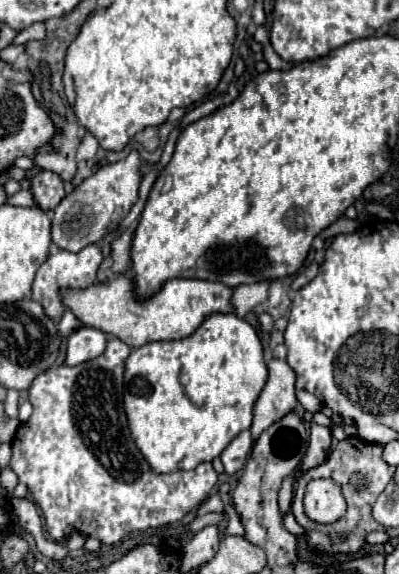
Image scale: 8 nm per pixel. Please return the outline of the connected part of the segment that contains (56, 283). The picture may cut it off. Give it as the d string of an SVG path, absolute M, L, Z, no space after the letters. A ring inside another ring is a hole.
M87 245L79 253L71 253L71 251L61 251L59 249L57 253L49 255L47 261L37 269L31 299L41 303L45 315L49 315L49 319L53 319L57 323L61 319L63 311L65 311L65 305L63 305L59 293L63 289L85 289L85 287L91 287L97 281L97 269L99 269L101 261L103 261L103 255L101 255L101 249L97 245Z

